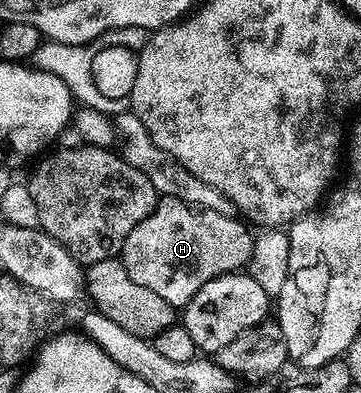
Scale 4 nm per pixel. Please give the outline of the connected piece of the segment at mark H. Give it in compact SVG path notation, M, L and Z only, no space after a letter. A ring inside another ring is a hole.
M166 195L157 198L156 207L150 217L146 217L146 221L138 221L138 225L130 229L130 237L126 237L118 258L136 284L158 293L158 297L170 301L172 307L183 309L190 297L194 297L194 293L198 293L198 289L206 285L206 281L214 281L214 277L219 275L239 272L247 264L254 238L253 232L248 230L249 224L235 214L205 211L202 207L191 207L188 203Z

